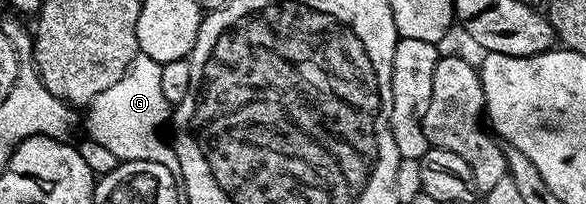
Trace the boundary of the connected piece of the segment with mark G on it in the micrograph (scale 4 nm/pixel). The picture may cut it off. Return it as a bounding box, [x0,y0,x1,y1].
[86,55,181,178]

